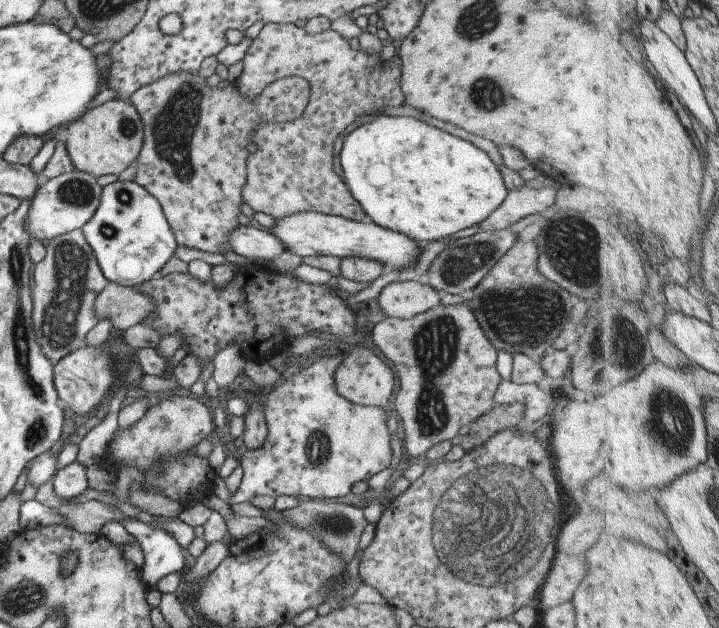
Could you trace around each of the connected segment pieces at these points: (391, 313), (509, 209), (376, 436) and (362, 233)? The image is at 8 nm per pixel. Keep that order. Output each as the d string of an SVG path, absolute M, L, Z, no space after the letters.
M396 281L380 291L378 300L388 317L408 319L439 305L439 294L418 281Z
M523 183L520 188L506 191L503 202L491 214L478 223L482 231L505 229L529 214L544 214L553 204L556 189L531 188Z
M326 353L324 356L320 357L316 362L313 362L307 368L298 370L297 358L293 359L292 363L287 366L286 370L281 374L280 378L283 377L285 382L281 384L275 384L271 389L265 392L267 395L267 401L264 404L264 421L266 422L266 439L262 444L260 449L256 451L244 452L241 462L239 463L242 467L242 477L239 483L238 489L229 498L229 506L236 505L239 503L245 503L249 501L252 496L271 496L275 498L276 496L281 496L281 494L296 496L305 496L307 499L320 499L320 498L343 498L345 494L349 494L351 486L359 480L366 482L369 476L377 474L380 470L389 465L389 460L391 460L391 446L389 445L389 438L387 429L385 428L385 411L377 407L364 407L363 405L351 404L348 400L345 400L340 394L337 394L333 384L333 371L338 365L343 354L333 354Z
M303 211L274 219L273 227L268 228L269 233L281 242L287 252L299 256L336 256L363 257L373 259L384 264L385 270L397 270L407 266L422 252L422 245L402 234L382 229L369 221L350 221L343 217L324 215L315 211Z

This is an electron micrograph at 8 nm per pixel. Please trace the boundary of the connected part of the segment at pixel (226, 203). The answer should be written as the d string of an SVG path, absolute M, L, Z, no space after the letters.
M177 73L176 75L169 75L162 79L153 81L148 85L138 88L130 96L129 102L135 107L139 115L142 126L143 142L136 156L135 161L135 176L134 181L142 186L157 202L159 202L165 220L168 220L168 225L172 228L172 233L177 245L196 248L203 252L212 252L223 255L232 256L230 247L226 242L226 236L229 231L232 231L239 223L237 222L237 214L239 212L239 204L243 203L241 198L241 189L244 186L246 177L246 156L245 146L249 143L247 137L249 132L253 130L259 122L287 122L295 120L302 115L303 109L308 101L308 84L306 80L299 77L285 77L284 79L275 81L269 86L266 86L254 99L248 101L240 96L237 88L233 83L224 86L224 88L211 87L205 85L205 79L202 79L197 73Z

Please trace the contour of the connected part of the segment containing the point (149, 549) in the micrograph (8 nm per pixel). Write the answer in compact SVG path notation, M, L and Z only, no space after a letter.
M129 517L127 524L122 527L137 539L142 548L144 559L139 566L140 579L149 592L156 590L157 582L163 576L180 570L184 551L159 524L151 527L150 524Z

